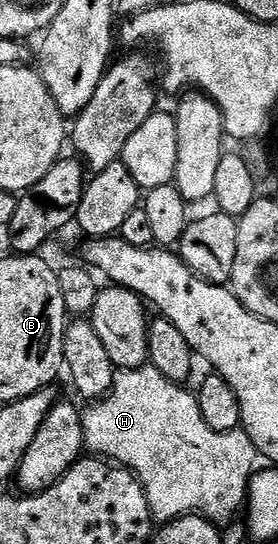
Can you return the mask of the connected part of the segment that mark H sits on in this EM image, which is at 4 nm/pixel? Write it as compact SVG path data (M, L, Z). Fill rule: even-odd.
M146 366L144 368L122 368L114 371L113 385L111 386L109 395L104 400L90 403L82 411L81 439L86 453L92 454L97 458L104 458L115 464L120 464L121 467L129 469L136 476L137 481L141 483L145 491L147 506L151 510L153 519L161 526L168 524L170 520L179 520L183 516L194 514L203 517L204 520L211 520L218 526L228 525L236 517L233 515L240 508L242 511L243 505L246 503L249 495L249 482L253 479L253 473L255 471L255 465L253 463L259 460L258 450L244 430L235 432L216 432L215 430L211 430L211 426L207 426L207 422L203 422L203 414L199 414L199 402L196 395L192 391L188 392L185 386L182 386L178 381L163 378L163 374L159 374L159 370L155 370L152 366Z

